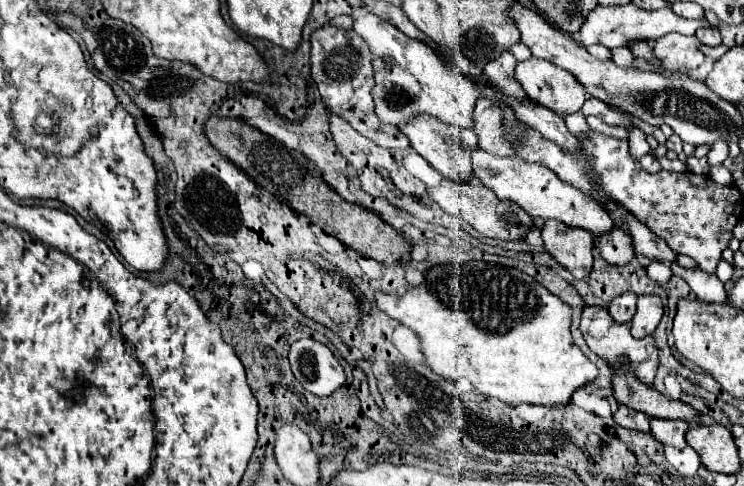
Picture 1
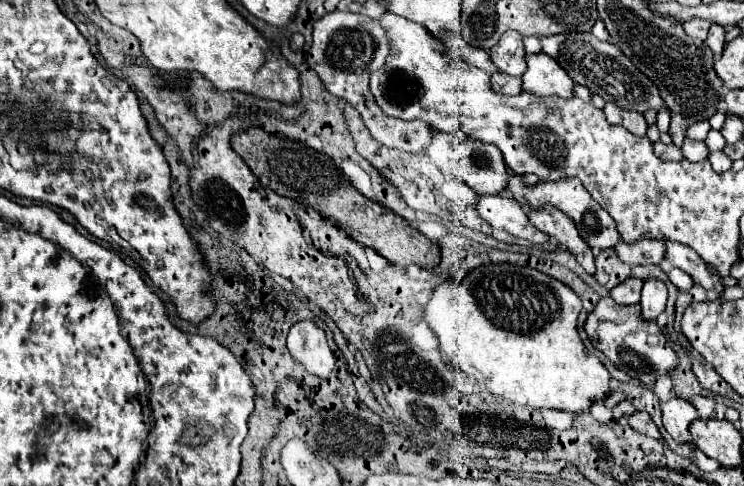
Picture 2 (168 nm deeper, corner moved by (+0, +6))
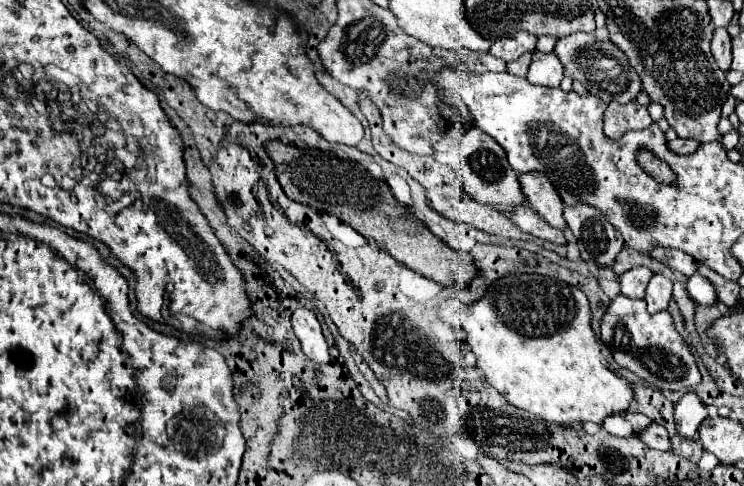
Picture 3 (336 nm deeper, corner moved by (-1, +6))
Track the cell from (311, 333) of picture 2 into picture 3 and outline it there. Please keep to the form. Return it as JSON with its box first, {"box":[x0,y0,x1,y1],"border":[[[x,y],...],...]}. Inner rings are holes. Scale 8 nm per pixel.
{"box":[292,308,330,364],"border":[[[298,308],[292,314],[292,326],[294,326],[296,338],[302,344],[302,352],[316,364],[328,364],[330,362],[328,344],[316,314],[308,308]]]}

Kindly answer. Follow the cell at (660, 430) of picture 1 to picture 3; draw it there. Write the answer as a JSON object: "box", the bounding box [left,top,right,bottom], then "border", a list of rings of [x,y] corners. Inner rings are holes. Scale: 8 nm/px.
{"box":[674,392,708,438],"border":[[[686,392],[674,404],[674,422],[676,422],[676,430],[680,436],[694,438],[694,434],[696,434],[696,430],[704,418],[708,418],[706,406],[692,392]]]}

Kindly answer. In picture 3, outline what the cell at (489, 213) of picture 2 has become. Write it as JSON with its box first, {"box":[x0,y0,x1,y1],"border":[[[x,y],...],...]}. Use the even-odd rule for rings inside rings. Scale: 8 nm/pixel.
{"box":[510,202,566,244],"border":[[[528,202],[520,204],[520,208],[514,208],[510,212],[510,220],[518,226],[520,232],[532,234],[536,238],[542,238],[542,240],[548,240],[554,244],[566,244],[564,232],[560,232],[558,228],[552,228],[544,220],[540,220]]]}

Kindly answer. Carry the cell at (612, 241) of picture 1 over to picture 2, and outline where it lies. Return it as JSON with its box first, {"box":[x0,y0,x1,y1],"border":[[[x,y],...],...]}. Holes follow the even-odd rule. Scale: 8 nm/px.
{"box":[615,240,665,264],"border":[[[623,240],[615,246],[619,258],[627,264],[661,264],[665,258],[663,240],[639,240],[639,244],[623,244]]]}

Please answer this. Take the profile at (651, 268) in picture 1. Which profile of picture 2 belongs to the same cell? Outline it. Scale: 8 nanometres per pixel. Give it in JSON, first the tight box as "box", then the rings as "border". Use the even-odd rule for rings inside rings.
{"box":[669,268,695,290],"border":[[[673,268],[673,270],[669,272],[669,278],[671,278],[671,282],[673,282],[679,290],[689,290],[689,288],[695,284],[693,278],[691,278],[687,272],[677,270],[677,268]]]}

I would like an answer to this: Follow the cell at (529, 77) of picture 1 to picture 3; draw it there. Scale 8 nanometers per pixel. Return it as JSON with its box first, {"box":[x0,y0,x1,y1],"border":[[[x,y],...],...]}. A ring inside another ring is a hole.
{"box":[528,52,564,88],"border":[[[542,52],[532,54],[532,62],[528,70],[530,84],[558,88],[562,78],[564,78],[564,68],[556,54],[542,54]]]}

